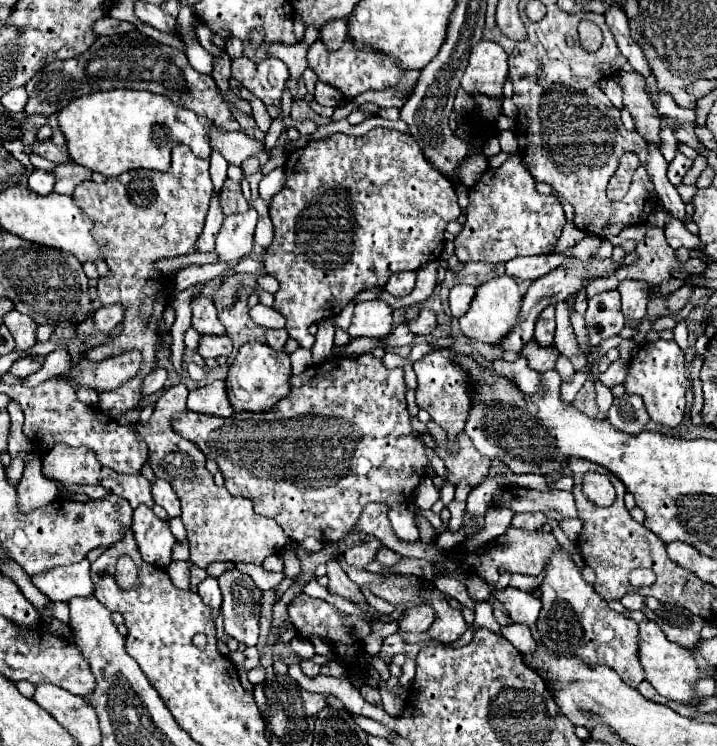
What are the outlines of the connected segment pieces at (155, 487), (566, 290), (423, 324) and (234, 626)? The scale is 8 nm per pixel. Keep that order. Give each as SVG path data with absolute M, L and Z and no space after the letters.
M155 478L155 482L151 484L151 492L153 492L153 500L155 504L159 504L161 508L167 510L169 518L177 518L181 516L181 506L179 506L179 498L173 492L173 488L169 486L167 480Z
M633 250L633 252L627 252L621 262L613 262L613 258L605 258L605 260L603 260L603 258L597 258L597 256L591 256L591 258L587 258L587 260L581 262L581 260L575 258L575 256L567 256L561 266L557 266L557 268L551 270L547 276L541 276L539 280L535 280L535 282L531 284L531 288L529 288L527 294L523 296L521 316L519 316L517 328L513 330L513 334L509 334L509 336L499 344L499 348L511 350L511 352L513 352L513 350L521 350L523 344L533 338L533 328L535 328L537 316L541 314L543 308L547 308L547 306L551 306L551 304L555 304L555 302L559 302L559 300L567 300L567 298L569 298L571 294L575 294L577 290L585 288L585 282L587 282L589 276L597 276L597 278L599 278L599 276L609 276L611 272L615 272L615 270L619 270L619 268L623 268L623 266L629 266L629 264L637 262L637 258L639 258L639 256L637 256L635 250Z
M423 308L417 316L417 320L409 320L407 322L413 334L431 334L437 326L437 314L429 308Z
M239 570L221 574L217 582L223 592L221 614L225 620L225 632L245 646L255 646L259 634L261 590Z

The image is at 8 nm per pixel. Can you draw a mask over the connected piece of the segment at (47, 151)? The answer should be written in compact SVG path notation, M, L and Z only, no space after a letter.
M51 138L43 140L43 142L35 140L31 144L31 150L33 150L33 154L39 154L41 158L45 158L45 160L49 160L53 164L67 164L67 162L71 162L71 156L67 152L67 144L59 146Z

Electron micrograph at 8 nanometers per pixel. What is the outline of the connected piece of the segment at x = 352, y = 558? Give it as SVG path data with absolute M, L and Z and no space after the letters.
M369 538L367 542L357 544L357 546L349 548L349 550L345 550L345 552L343 552L343 560L345 560L349 566L355 566L355 568L359 568L359 570L365 570L365 566L377 558L379 548L381 548L379 540L377 540L377 538Z

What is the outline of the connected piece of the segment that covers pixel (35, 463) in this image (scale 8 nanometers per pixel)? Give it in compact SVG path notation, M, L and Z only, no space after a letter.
M29 454L25 458L25 472L21 482L17 484L17 496L21 510L47 506L59 496L57 484L41 474L41 460L35 454Z

